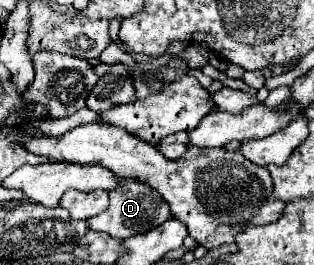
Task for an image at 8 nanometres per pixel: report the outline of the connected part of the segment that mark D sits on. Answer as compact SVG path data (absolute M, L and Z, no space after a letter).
M122 180L120 186L110 190L108 210L104 210L102 214L90 218L88 226L96 232L106 232L114 238L124 240L124 238L130 238L134 234L148 232L148 230L160 226L170 216L172 214L170 214L168 204L164 204L164 200L160 200L160 196L156 196L156 192L152 192L152 188L144 188L142 184L134 184L134 180Z

